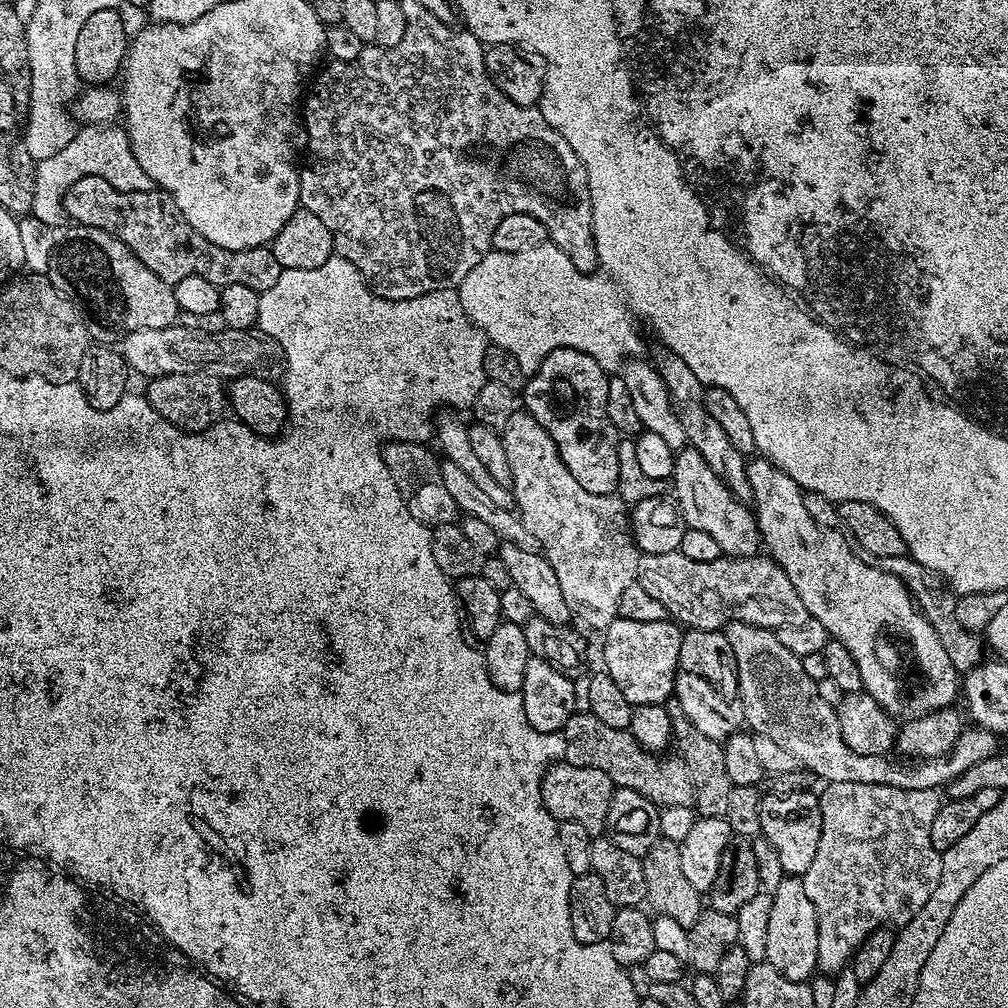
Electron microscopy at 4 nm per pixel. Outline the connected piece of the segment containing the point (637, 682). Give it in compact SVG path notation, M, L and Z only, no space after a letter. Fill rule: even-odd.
M616 619L603 629L603 671L622 689L626 702L638 704L664 704L675 693L678 650L682 628L671 619L658 622L634 622Z

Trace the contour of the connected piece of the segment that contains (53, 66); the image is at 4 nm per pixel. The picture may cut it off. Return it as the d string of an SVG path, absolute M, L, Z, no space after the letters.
M64 48L64 52L52 52L52 56L32 56L30 70L32 89L26 109L28 125L22 130L22 137L32 159L39 162L54 158L54 154L58 154L58 150L62 150L66 142L76 137L78 124L70 111L70 105L80 95L82 81L76 69L72 48Z

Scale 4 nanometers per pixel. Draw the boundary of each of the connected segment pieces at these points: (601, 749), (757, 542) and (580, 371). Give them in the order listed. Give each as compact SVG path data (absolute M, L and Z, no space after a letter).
M573 712L562 731L566 738L563 759L567 763L602 770L602 774L609 776L616 788L638 790L638 794L646 794L646 798L661 809L674 806L691 808L695 805L694 782L690 782L690 774L683 760L675 755L672 757L648 751L628 729L606 726L606 722L598 722L591 712Z
M688 446L676 452L670 488L676 491L674 503L680 510L681 521L687 527L710 534L725 557L747 558L761 551L762 541L753 511L725 486L710 466L706 466L706 458L702 458L698 450Z
M555 348L538 366L536 373L527 377L522 391L523 407L546 430L552 441L558 446L562 462L578 478L578 483L590 494L613 494L618 486L618 446L622 439L614 422L606 414L606 386L609 373L605 372L590 354L573 348Z

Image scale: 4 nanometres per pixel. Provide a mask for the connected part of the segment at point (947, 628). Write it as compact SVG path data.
M907 554L886 558L882 561L882 567L885 572L893 572L899 580L904 581L904 585L912 594L912 599L916 601L920 611L930 622L930 626L934 626L934 634L938 634L938 642L942 642L942 647L946 650L946 655L950 657L950 662L954 662L957 673L968 673L973 667L981 663L984 656L982 654L986 652L985 645L977 633L964 629L959 624L955 618L957 597L937 573L923 568L920 563Z

